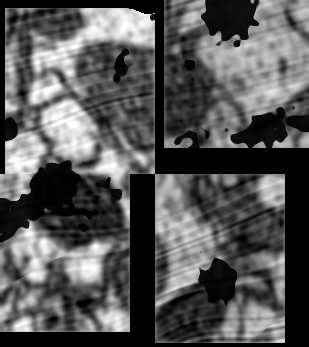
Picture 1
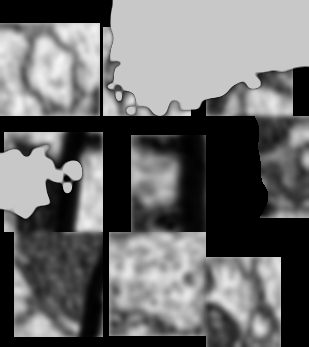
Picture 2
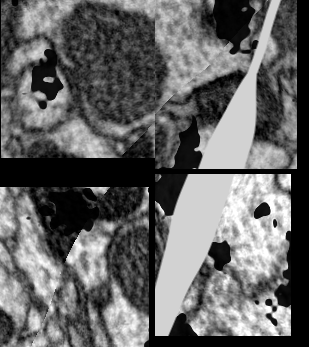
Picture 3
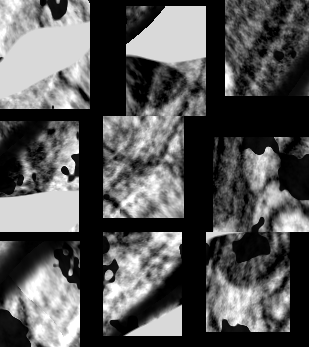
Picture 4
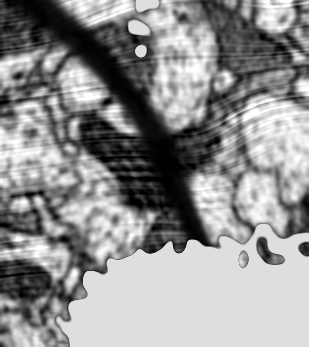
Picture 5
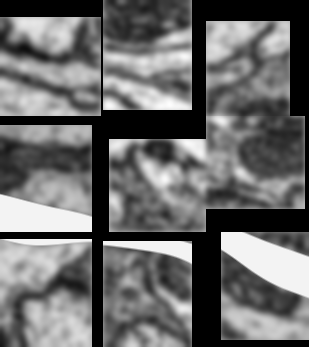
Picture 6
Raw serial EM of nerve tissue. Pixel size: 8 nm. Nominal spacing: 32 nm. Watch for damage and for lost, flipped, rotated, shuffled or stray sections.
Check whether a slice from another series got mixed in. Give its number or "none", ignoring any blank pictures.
6

